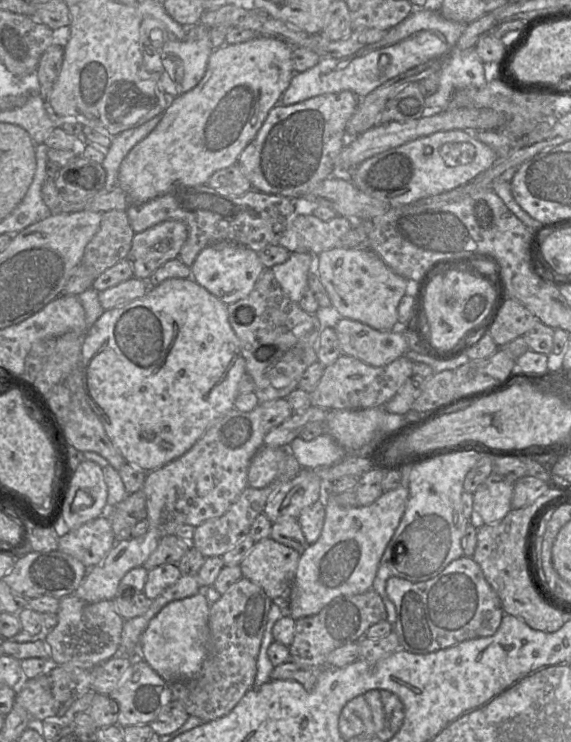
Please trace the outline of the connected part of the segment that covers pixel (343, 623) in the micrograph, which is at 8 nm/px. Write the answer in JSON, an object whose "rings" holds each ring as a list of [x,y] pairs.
{"rings":[[[373,589],[362,594],[335,598],[315,615],[295,621],[295,634],[289,646],[290,660],[297,665],[327,666],[328,655],[336,648],[358,642],[374,624],[387,619],[381,596]]]}

